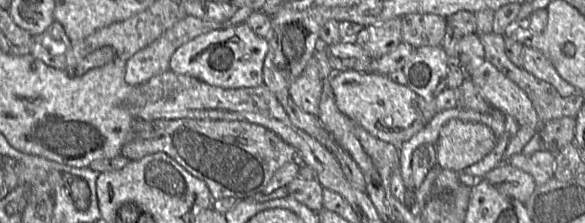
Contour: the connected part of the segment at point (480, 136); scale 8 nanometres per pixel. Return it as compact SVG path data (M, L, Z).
M450 119L441 128L434 145L438 166L441 169L462 172L487 156L496 142L496 136L486 125Z

